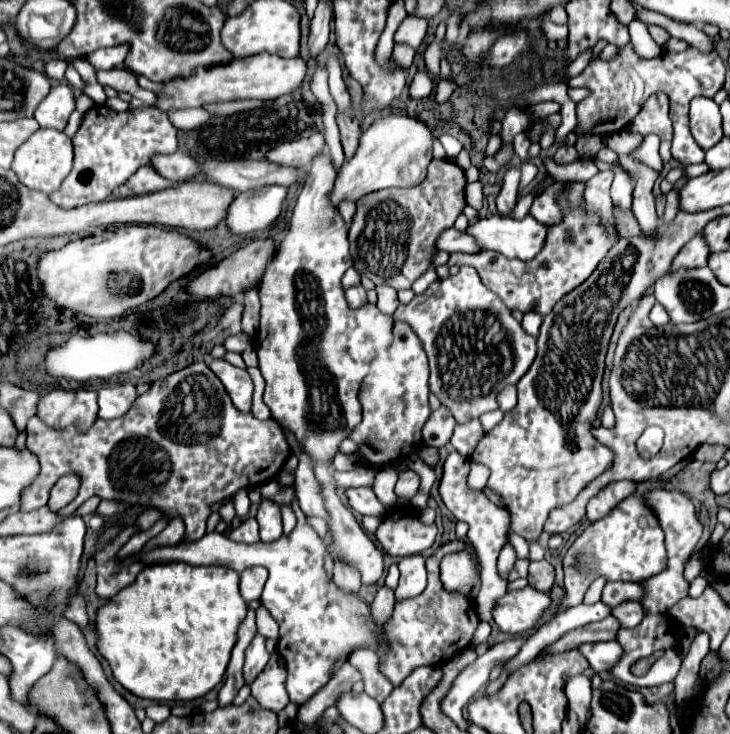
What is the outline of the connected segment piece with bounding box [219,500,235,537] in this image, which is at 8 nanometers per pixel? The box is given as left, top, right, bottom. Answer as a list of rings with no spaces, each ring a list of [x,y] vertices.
[[[231,500],[226,501],[222,506],[223,507],[220,508],[219,513],[221,515],[221,519],[227,524],[227,529],[224,531],[223,535],[228,537],[233,529],[231,521],[235,517],[235,509]]]

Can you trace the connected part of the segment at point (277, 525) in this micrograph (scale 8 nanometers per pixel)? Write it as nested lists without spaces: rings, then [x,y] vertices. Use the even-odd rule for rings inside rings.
[[[262,500],[256,520],[260,524],[260,540],[276,540],[282,536],[282,512],[278,504]]]

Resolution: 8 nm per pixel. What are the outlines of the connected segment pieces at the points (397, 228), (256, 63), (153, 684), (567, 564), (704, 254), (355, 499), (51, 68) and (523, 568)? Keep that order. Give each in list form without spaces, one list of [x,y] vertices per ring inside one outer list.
[[[432,160],[428,166],[428,176],[420,186],[414,188],[386,188],[382,192],[372,192],[370,196],[362,196],[356,200],[356,214],[350,222],[350,254],[354,258],[354,268],[360,274],[366,274],[376,286],[392,286],[396,290],[406,290],[414,284],[418,276],[422,276],[432,264],[438,248],[436,240],[440,234],[454,226],[456,218],[466,208],[464,200],[466,178],[464,170],[450,160]]]
[[[274,54],[236,58],[228,64],[198,68],[188,80],[166,82],[166,90],[160,94],[158,108],[166,112],[170,108],[198,108],[206,102],[222,102],[222,100],[240,100],[240,98],[272,100],[296,92],[302,86],[306,72],[308,66],[304,58],[280,58]]]
[[[186,562],[146,566],[130,586],[106,600],[96,612],[96,648],[108,660],[114,678],[134,696],[156,702],[194,700],[210,692],[224,678],[236,630],[248,610],[238,582],[238,572],[222,566],[190,566]]]
[[[662,476],[644,480],[636,484],[636,492],[624,498],[614,510],[610,510],[604,518],[592,522],[568,548],[562,568],[564,568],[564,596],[560,606],[572,608],[578,606],[588,590],[588,586],[598,578],[606,576],[608,580],[628,580],[638,582],[654,576],[666,568],[666,548],[664,548],[664,532],[658,524],[654,510],[646,502],[646,494],[652,490],[666,488],[668,480]]]
[[[700,232],[698,236],[694,236],[674,258],[674,266],[672,268],[698,268],[698,266],[706,266],[708,262],[708,244],[704,234]]]
[[[348,488],[348,504],[361,515],[382,517],[386,508],[380,503],[372,488]]]
[[[52,58],[44,66],[46,76],[50,76],[52,80],[58,80],[58,82],[64,80],[64,70],[66,70],[66,60],[62,60],[62,58]]]
[[[516,560],[516,566],[514,566],[514,570],[510,572],[508,582],[516,580],[516,578],[526,578],[526,576],[528,576],[528,564],[530,564],[530,560]]]

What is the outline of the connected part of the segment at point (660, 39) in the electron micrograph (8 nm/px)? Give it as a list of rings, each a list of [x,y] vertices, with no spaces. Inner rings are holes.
[[[648,26],[648,32],[650,32],[650,36],[654,38],[654,42],[660,44],[660,46],[664,46],[664,44],[670,40],[668,30],[664,30],[662,26]]]

